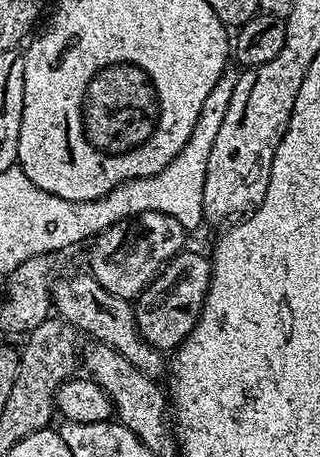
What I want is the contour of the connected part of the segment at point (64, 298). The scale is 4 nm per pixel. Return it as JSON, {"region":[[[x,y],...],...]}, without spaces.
{"region":[[[89,272],[75,274],[64,282],[62,279],[56,285],[53,291],[53,310],[58,317],[65,319],[86,337],[88,334],[88,339],[111,346],[117,352],[121,352],[125,360],[129,360],[129,364],[133,364],[133,368],[137,368],[145,376],[156,380],[162,379],[162,374],[165,374],[164,351],[158,350],[153,344],[149,344],[149,340],[145,340],[137,324],[132,300],[122,299],[121,296],[115,296],[106,288],[101,288],[101,284],[97,284],[97,280]]]}

